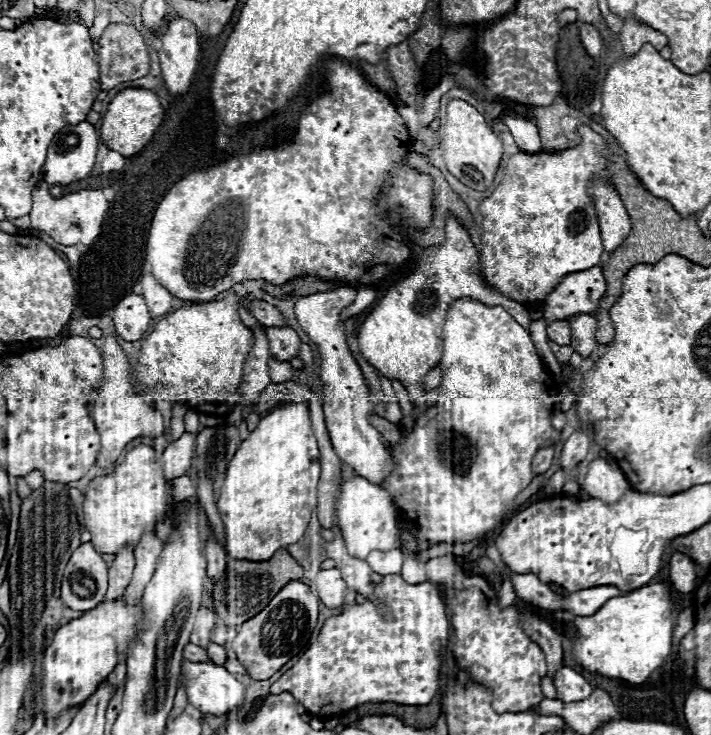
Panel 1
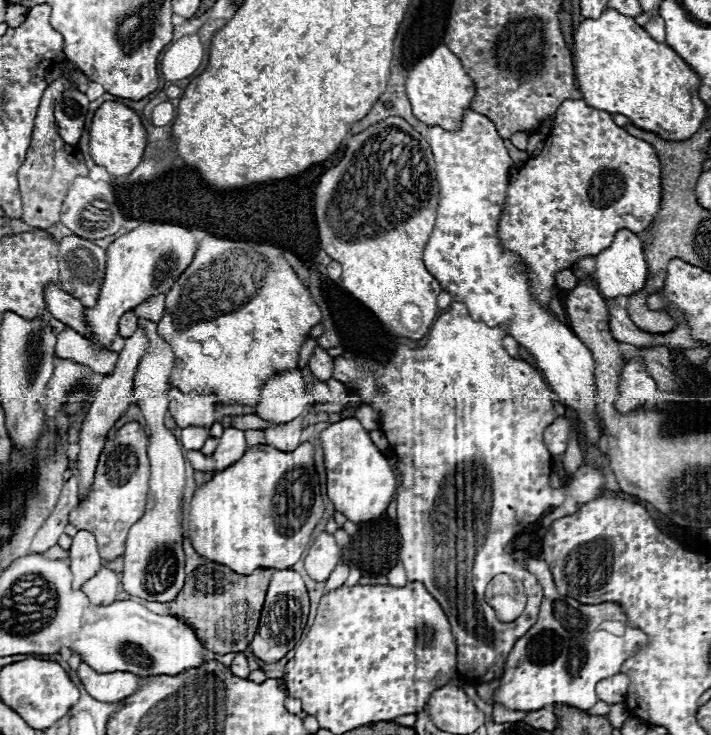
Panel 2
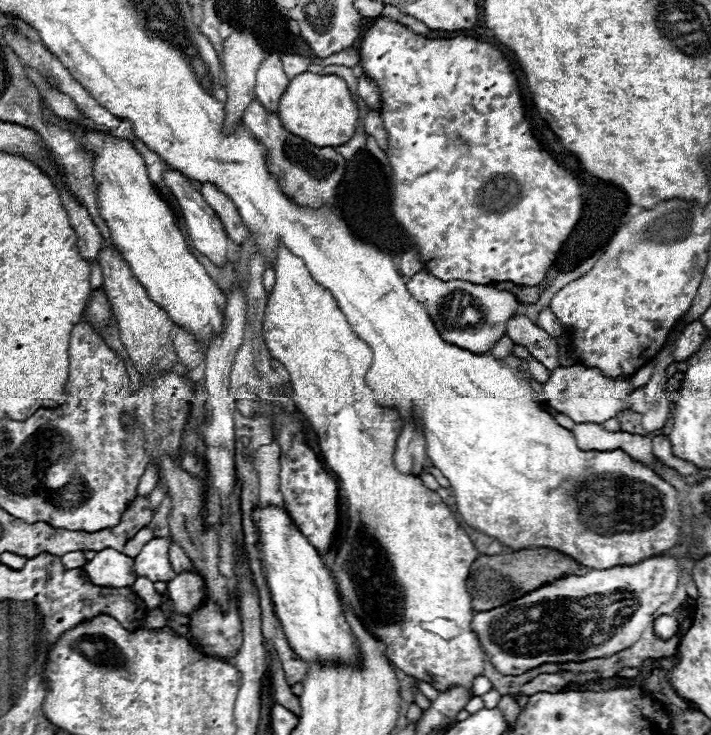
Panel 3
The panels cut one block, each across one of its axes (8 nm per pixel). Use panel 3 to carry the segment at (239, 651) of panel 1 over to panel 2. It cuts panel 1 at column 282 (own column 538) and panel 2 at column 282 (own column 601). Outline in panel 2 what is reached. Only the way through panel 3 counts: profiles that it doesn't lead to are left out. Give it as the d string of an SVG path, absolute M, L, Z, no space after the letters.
M274 570L272 582L266 594L266 602L262 608L260 628L254 640L248 644L248 650L266 664L278 662L300 640L302 630L308 620L308 610L310 610L310 600L308 600L308 592L306 592L302 576L294 570Z

